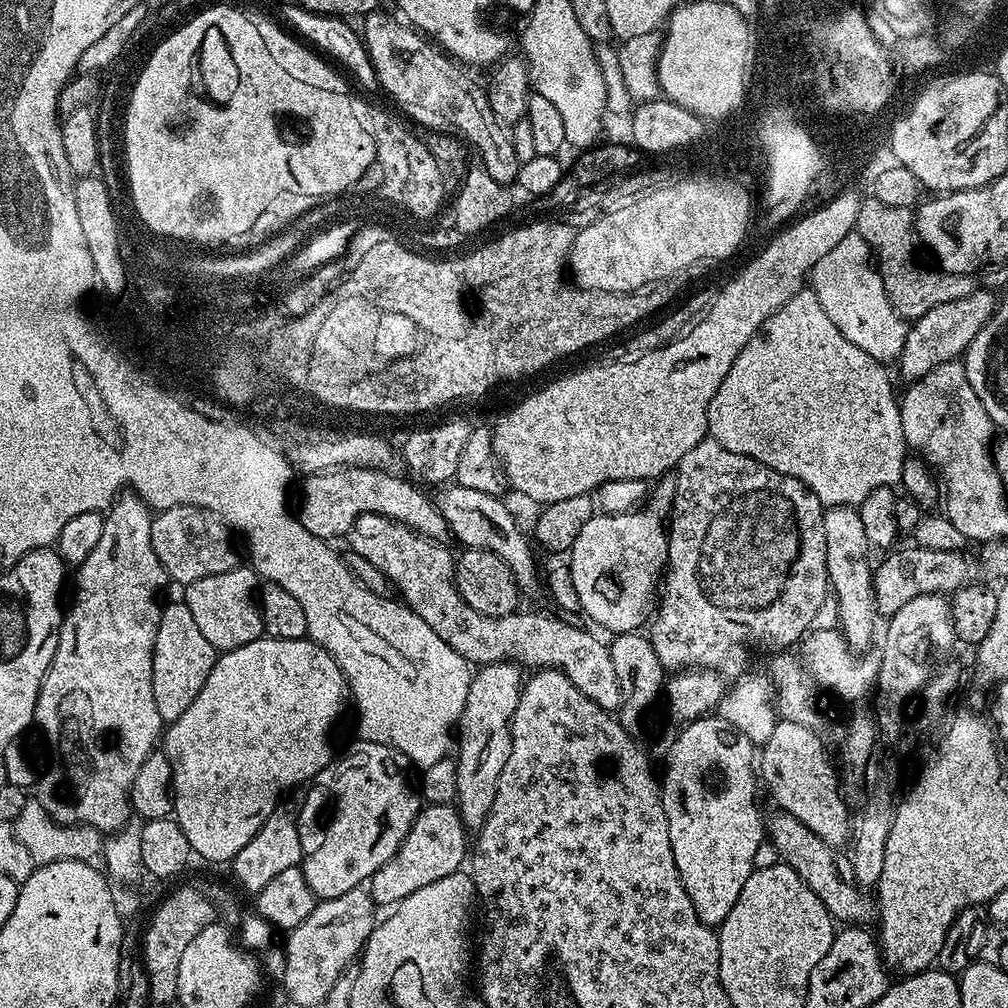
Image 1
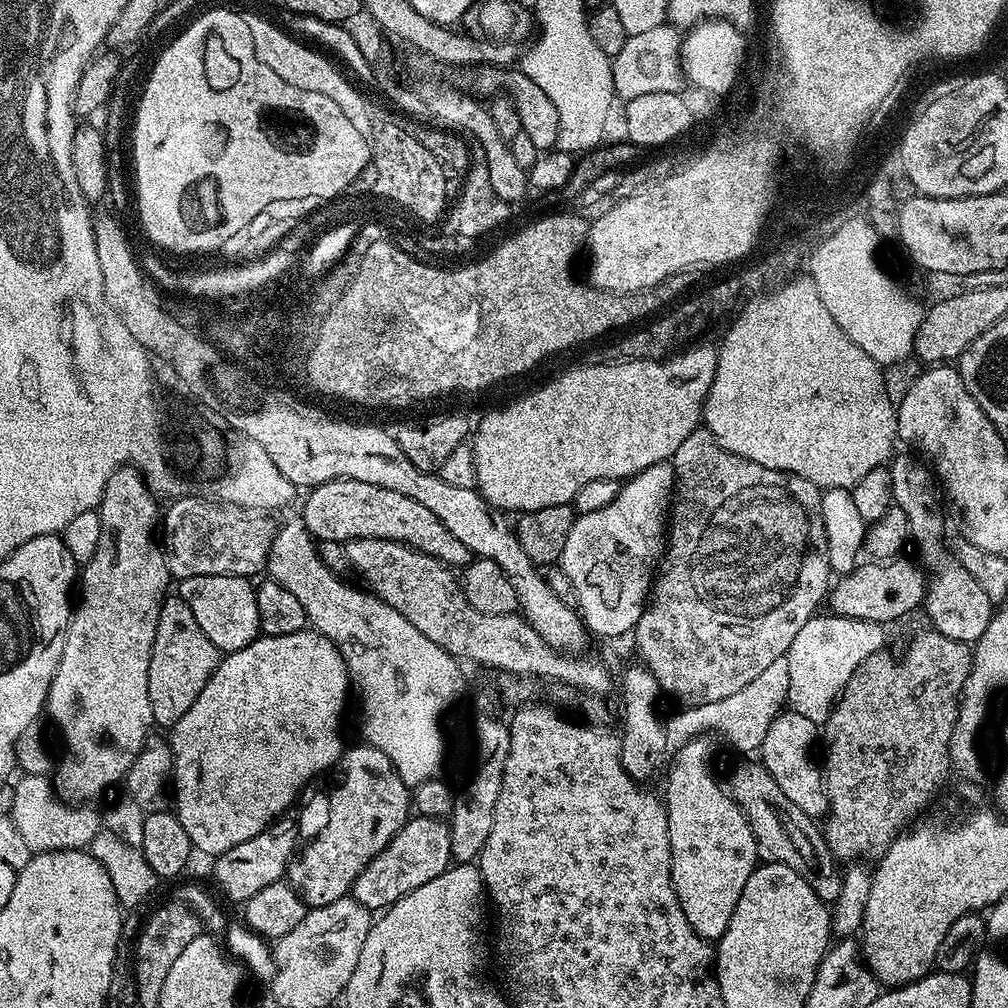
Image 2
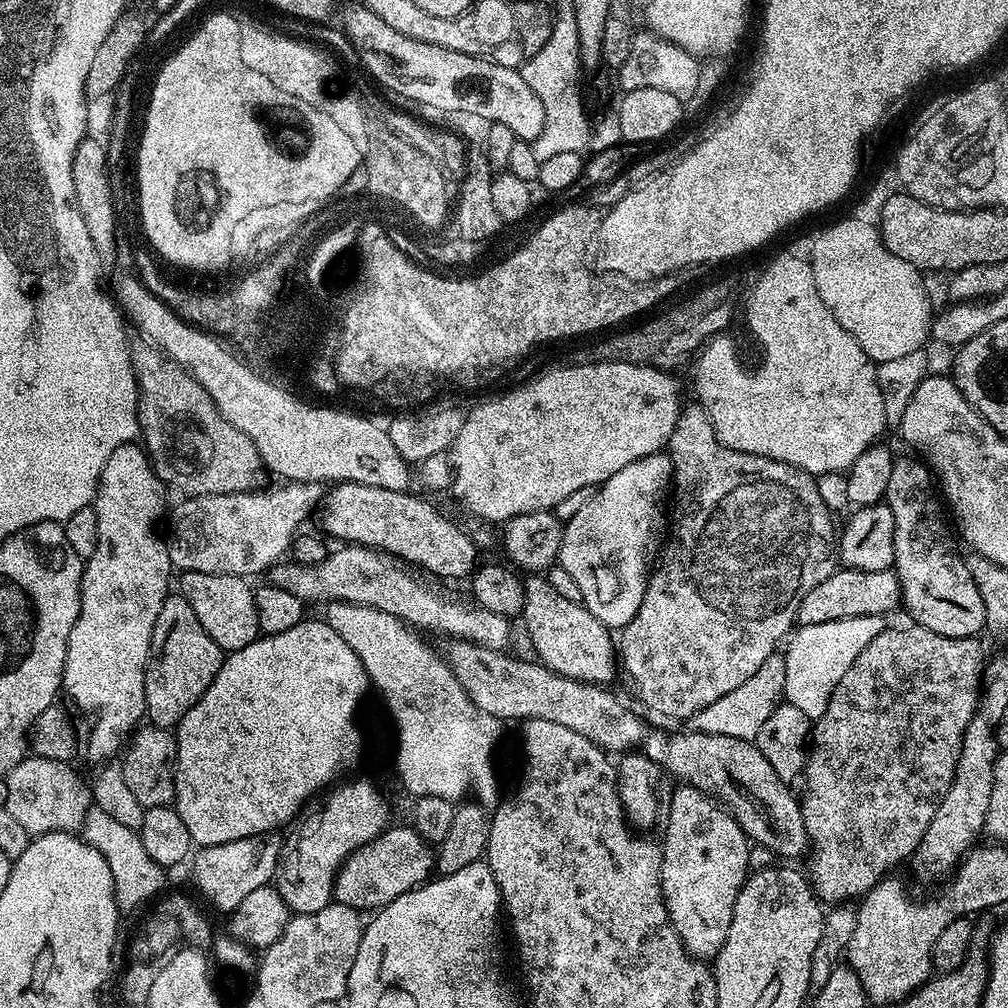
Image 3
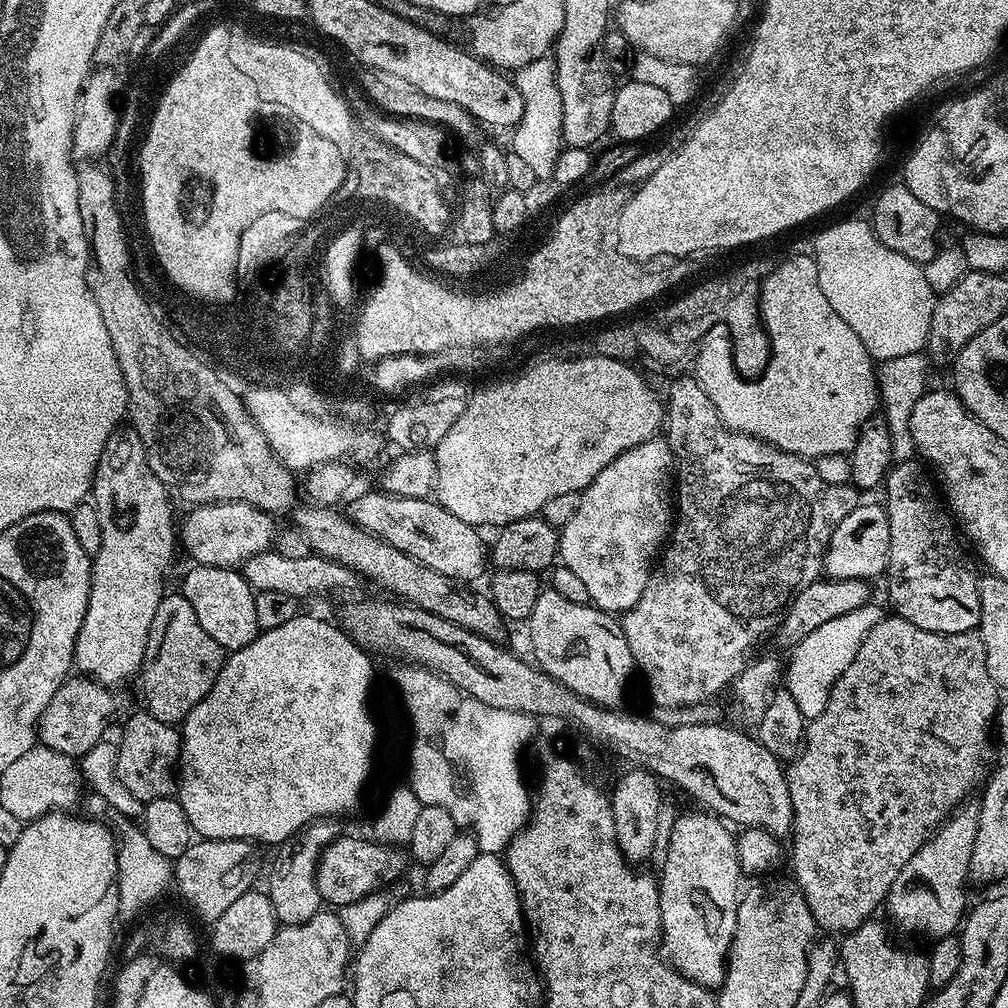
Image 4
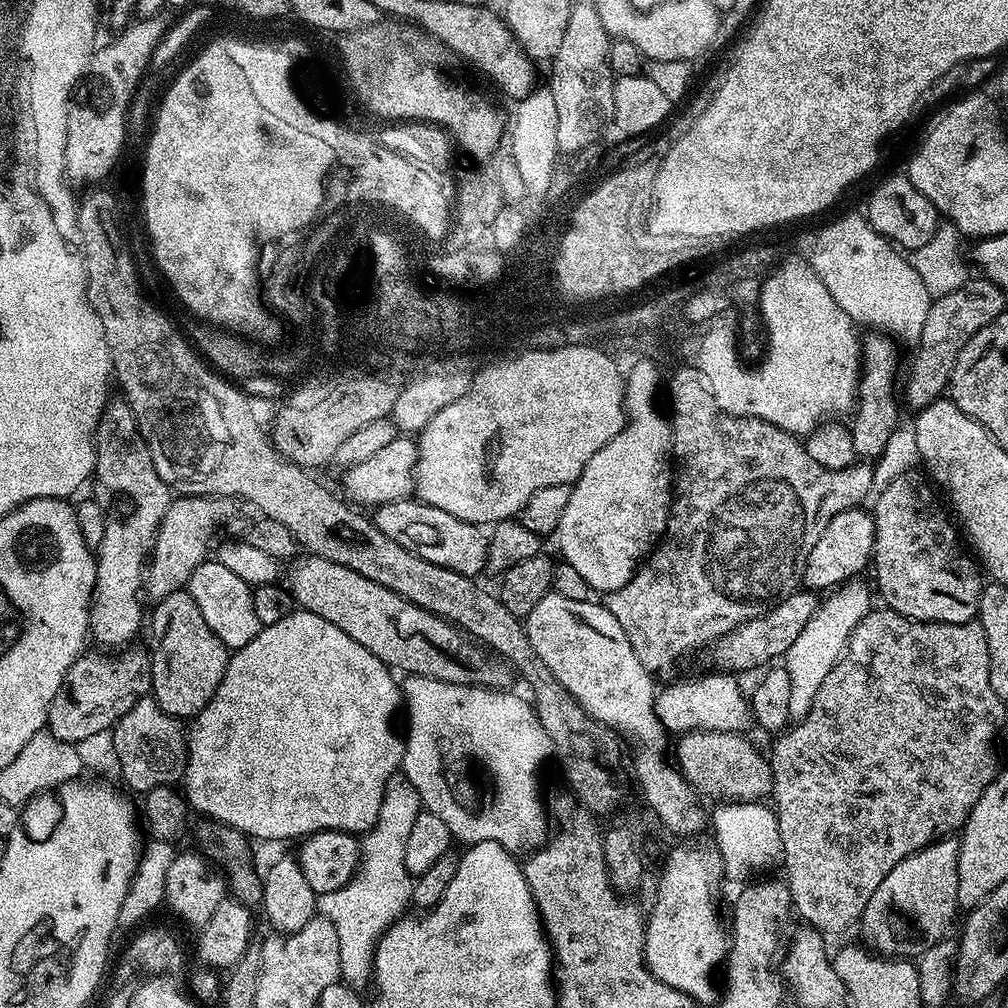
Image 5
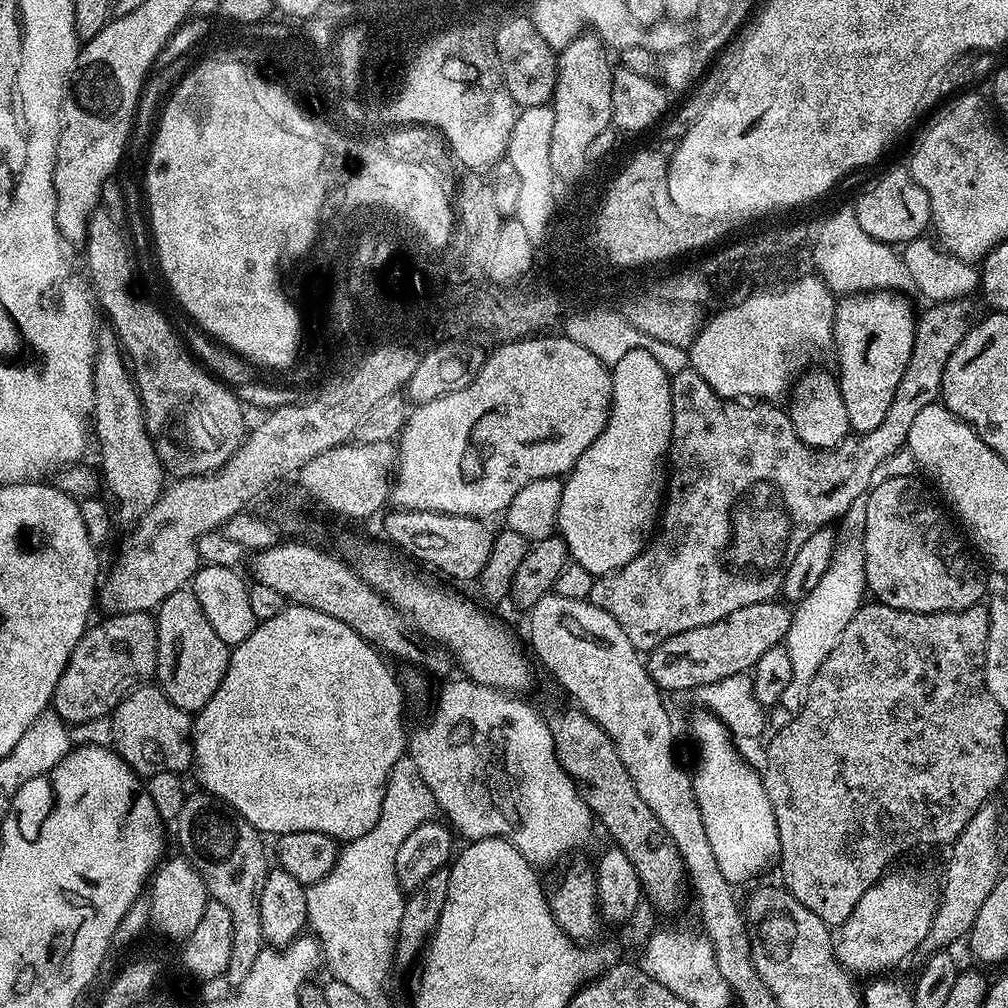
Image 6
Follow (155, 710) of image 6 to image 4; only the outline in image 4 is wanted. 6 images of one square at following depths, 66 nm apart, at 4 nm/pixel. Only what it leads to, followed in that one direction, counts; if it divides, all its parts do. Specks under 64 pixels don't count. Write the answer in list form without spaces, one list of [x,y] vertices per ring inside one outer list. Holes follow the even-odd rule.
[[[147,710],[136,712],[124,724],[118,739],[118,778],[134,798],[147,802],[173,795],[178,788],[180,733],[173,725],[158,722]]]

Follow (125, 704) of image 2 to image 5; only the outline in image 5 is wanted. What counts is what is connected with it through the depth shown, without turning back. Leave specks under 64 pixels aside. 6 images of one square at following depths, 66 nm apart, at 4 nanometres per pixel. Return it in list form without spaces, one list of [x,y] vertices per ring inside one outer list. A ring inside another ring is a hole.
[[[123,398],[109,399],[108,404],[104,408],[102,418],[96,427],[96,470],[94,473],[94,485],[96,484],[96,493],[94,499],[98,507],[102,510],[104,515],[104,525],[106,530],[102,534],[102,542],[100,543],[98,551],[95,553],[96,558],[96,588],[92,592],[92,607],[90,609],[90,636],[94,641],[97,640],[100,644],[105,644],[105,649],[120,650],[125,646],[131,645],[132,640],[140,632],[140,623],[146,620],[146,608],[140,605],[140,594],[142,598],[142,589],[146,584],[146,565],[149,563],[150,557],[154,552],[154,545],[156,543],[156,533],[159,530],[160,523],[163,520],[163,515],[166,514],[167,508],[171,506],[174,493],[172,489],[166,486],[166,482],[162,482],[162,478],[158,478],[158,470],[154,470],[154,462],[150,458],[150,450],[146,446],[146,442],[142,438],[142,434],[138,430],[138,422],[134,418],[134,414],[130,410],[128,401]]]

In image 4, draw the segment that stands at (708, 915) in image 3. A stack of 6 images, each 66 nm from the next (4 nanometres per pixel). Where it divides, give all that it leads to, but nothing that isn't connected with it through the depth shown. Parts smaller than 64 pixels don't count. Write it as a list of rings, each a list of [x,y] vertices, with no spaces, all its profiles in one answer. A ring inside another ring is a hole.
[[[696,810],[700,812],[684,812],[672,824],[672,829],[667,829],[666,840],[668,836],[668,849],[664,852],[664,869],[658,872],[658,883],[660,885],[660,934],[662,937],[662,952],[669,964],[676,971],[681,972],[686,978],[690,978],[694,983],[701,984],[703,988],[709,990],[719,989],[724,983],[724,970],[728,959],[728,951],[732,945],[734,938],[734,930],[736,929],[736,905],[738,897],[741,895],[740,876],[742,877],[742,869],[740,859],[738,858],[738,850],[736,849],[736,836],[733,829],[721,817],[707,811]]]

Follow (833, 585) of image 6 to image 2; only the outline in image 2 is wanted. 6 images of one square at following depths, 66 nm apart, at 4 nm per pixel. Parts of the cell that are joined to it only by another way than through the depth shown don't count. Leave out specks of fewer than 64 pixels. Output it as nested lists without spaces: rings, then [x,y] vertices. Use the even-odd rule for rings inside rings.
[[[817,614],[790,642],[788,660],[790,666],[790,688],[787,703],[791,711],[810,718],[818,726],[823,726],[832,713],[832,705],[840,698],[840,693],[850,682],[850,678],[874,653],[885,647],[885,625],[869,620],[855,620],[852,616]]]

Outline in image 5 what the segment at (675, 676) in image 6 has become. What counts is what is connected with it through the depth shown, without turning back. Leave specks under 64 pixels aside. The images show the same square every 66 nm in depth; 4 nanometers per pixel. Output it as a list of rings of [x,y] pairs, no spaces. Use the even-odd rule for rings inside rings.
[[[797,590],[786,597],[781,604],[775,604],[769,612],[763,612],[756,618],[750,618],[744,624],[740,624],[732,632],[721,636],[711,645],[712,660],[717,664],[717,669],[725,673],[741,674],[740,672],[752,672],[771,665],[783,657],[794,646],[798,634],[806,628],[806,622],[816,613],[818,607],[817,593],[812,590]]]

